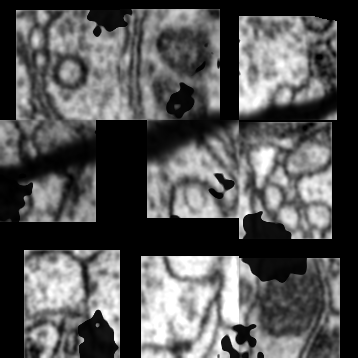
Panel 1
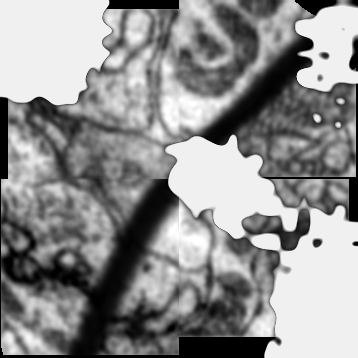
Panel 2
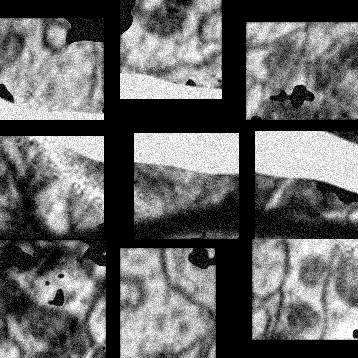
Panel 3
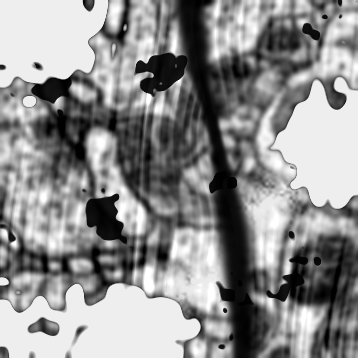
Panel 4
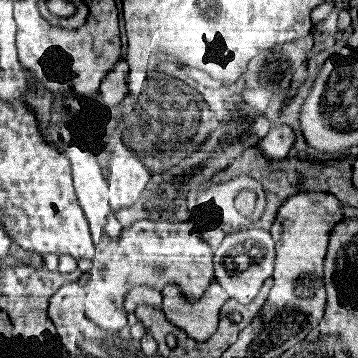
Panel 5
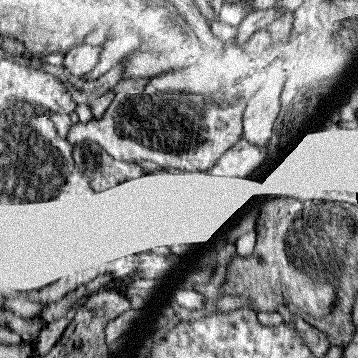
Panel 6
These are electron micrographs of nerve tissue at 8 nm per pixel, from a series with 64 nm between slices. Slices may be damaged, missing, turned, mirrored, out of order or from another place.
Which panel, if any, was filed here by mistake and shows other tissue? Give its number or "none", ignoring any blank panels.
6

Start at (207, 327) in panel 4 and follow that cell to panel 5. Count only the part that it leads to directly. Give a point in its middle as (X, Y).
(199, 319)

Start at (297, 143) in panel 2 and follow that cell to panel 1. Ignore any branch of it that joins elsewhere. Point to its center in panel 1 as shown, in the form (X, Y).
(262, 159)

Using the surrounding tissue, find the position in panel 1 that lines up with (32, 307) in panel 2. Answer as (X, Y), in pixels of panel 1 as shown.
(32, 270)

